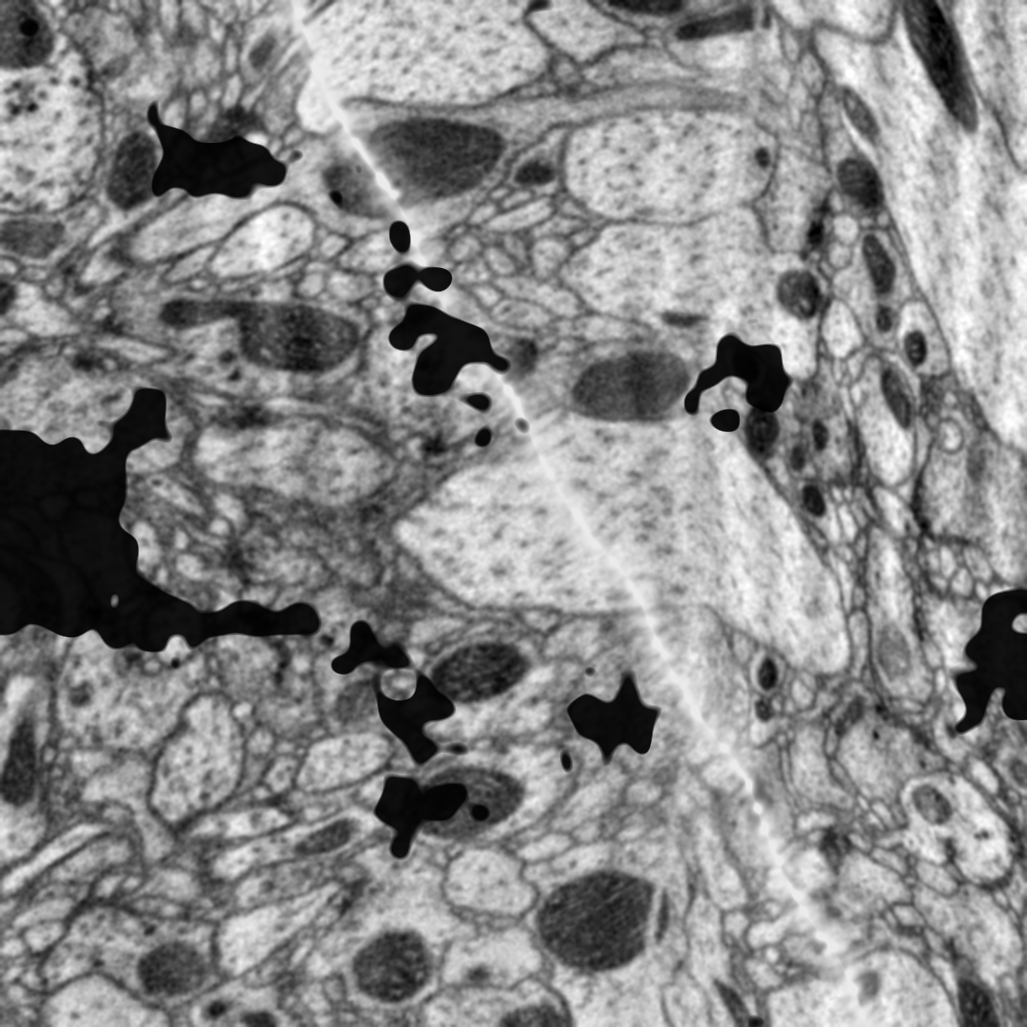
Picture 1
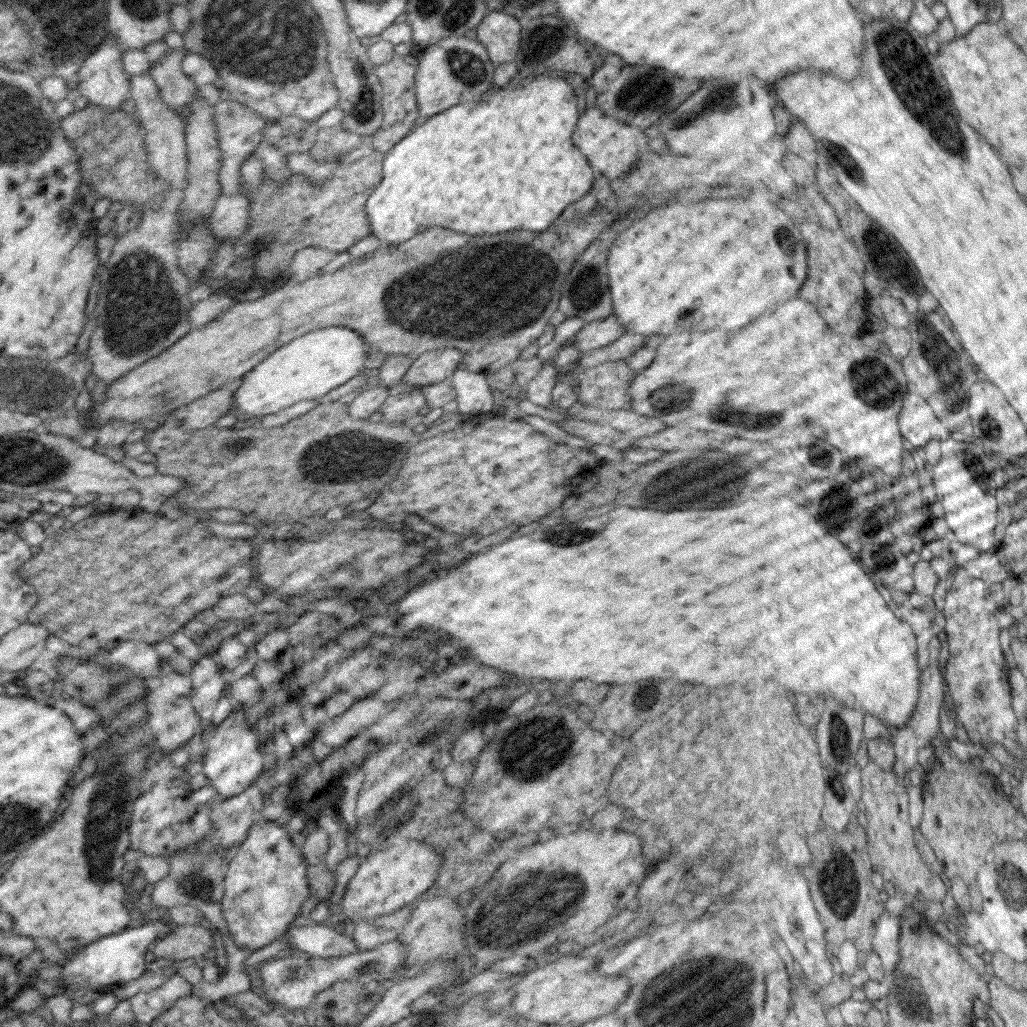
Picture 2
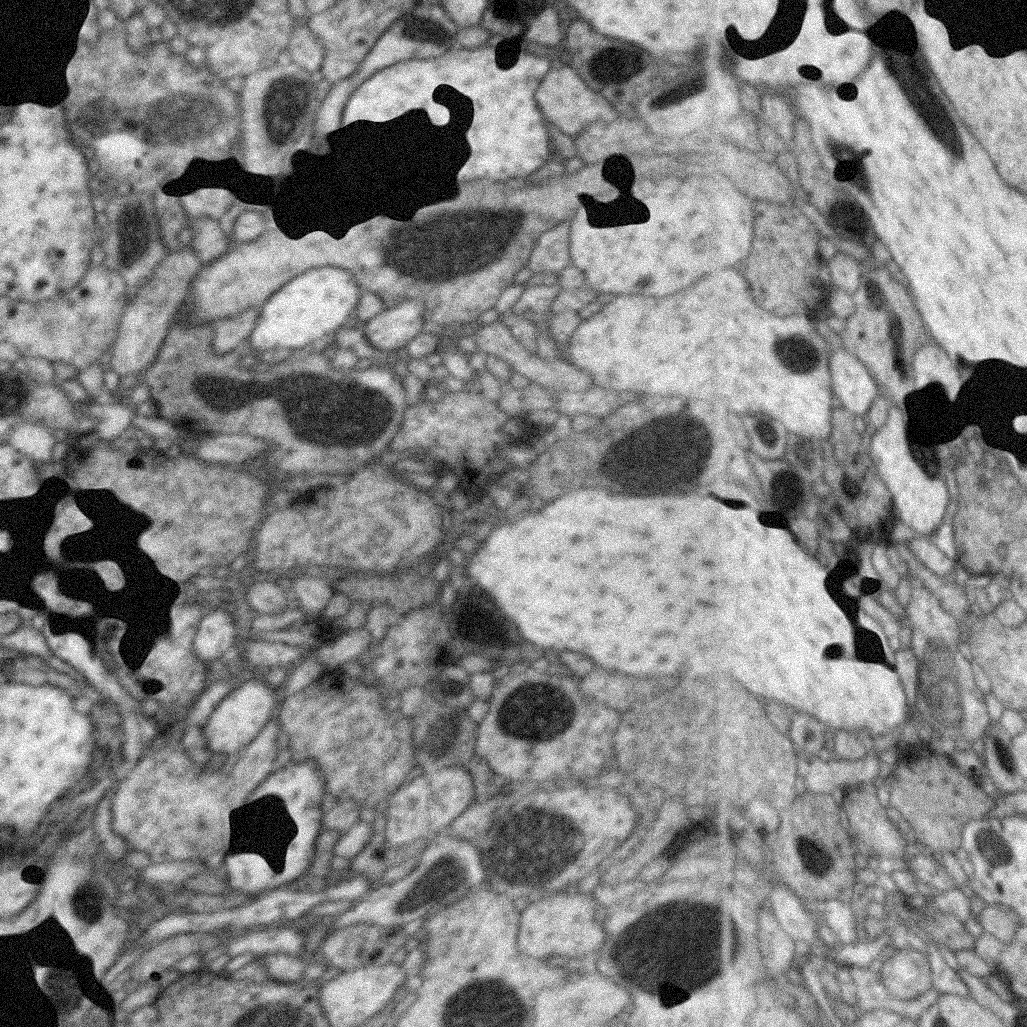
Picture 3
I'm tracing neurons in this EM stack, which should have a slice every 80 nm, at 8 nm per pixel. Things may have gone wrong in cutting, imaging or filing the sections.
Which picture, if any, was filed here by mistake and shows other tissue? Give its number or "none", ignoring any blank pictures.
none

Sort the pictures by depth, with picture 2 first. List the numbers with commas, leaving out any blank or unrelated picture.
2, 1, 3

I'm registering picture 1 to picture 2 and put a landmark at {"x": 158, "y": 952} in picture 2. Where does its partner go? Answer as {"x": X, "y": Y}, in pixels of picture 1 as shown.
{"x": 55, "y": 870}

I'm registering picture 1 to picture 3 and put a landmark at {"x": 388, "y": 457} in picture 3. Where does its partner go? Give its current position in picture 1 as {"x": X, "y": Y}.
{"x": 360, "y": 388}

